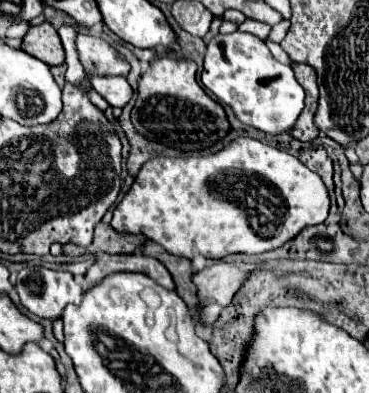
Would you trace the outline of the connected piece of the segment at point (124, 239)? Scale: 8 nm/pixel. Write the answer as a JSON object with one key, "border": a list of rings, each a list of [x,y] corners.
{"border":[[[107,223],[95,225],[95,235],[93,243],[89,247],[77,247],[77,245],[63,245],[63,253],[69,257],[79,257],[85,253],[137,253],[139,245],[145,241],[143,235],[129,235],[129,233],[119,233]]]}

